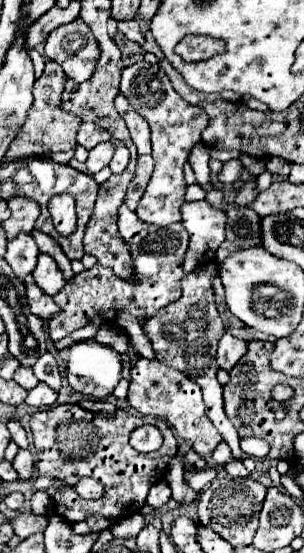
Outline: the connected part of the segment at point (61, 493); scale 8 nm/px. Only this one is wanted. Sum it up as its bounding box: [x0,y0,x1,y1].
[31,407,177,523]

